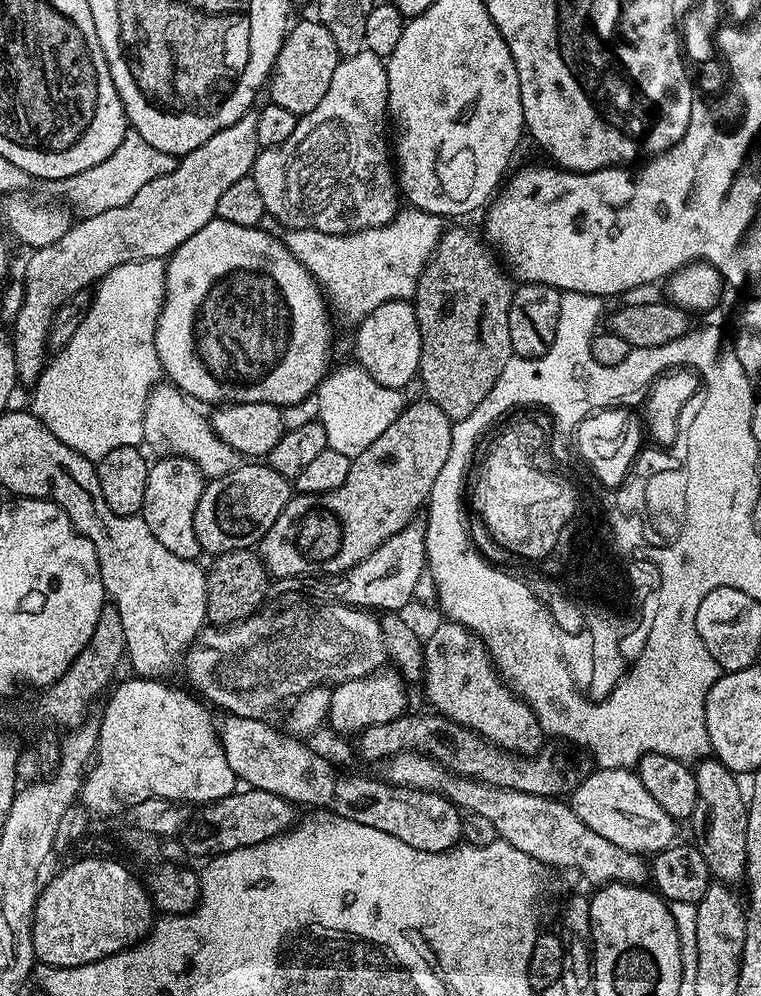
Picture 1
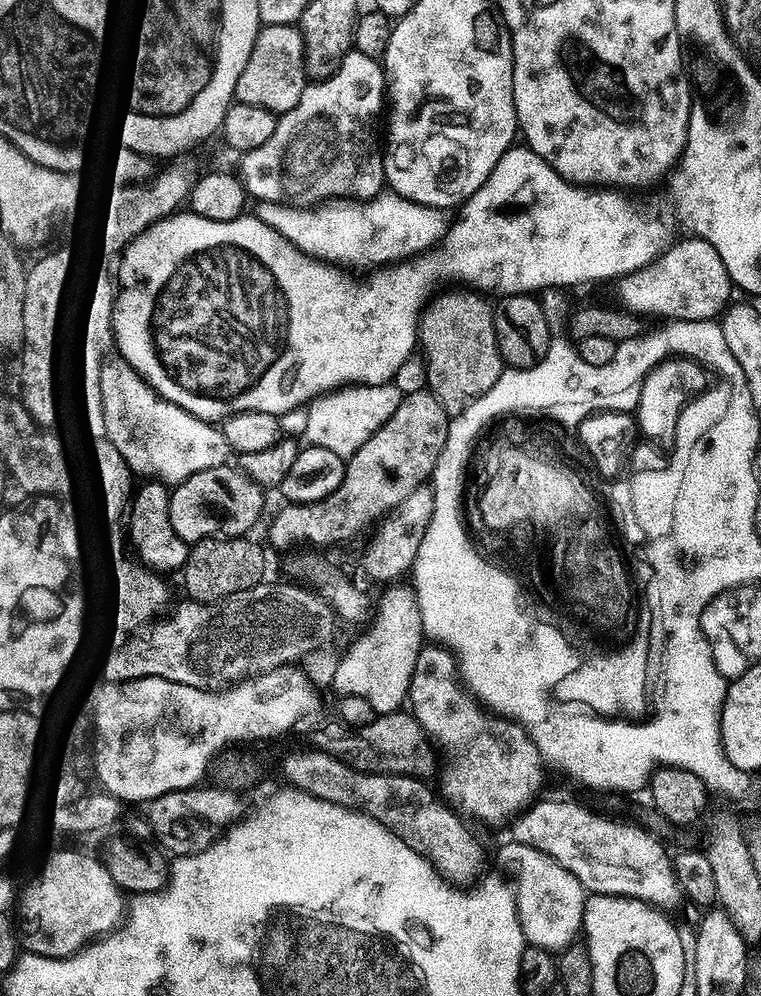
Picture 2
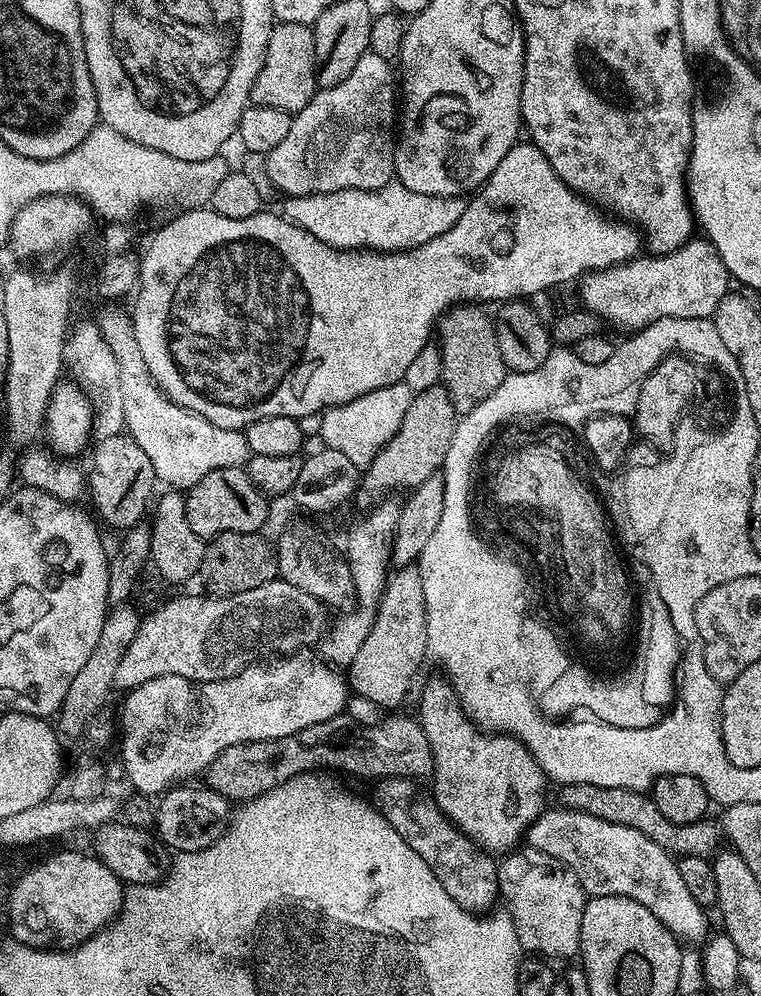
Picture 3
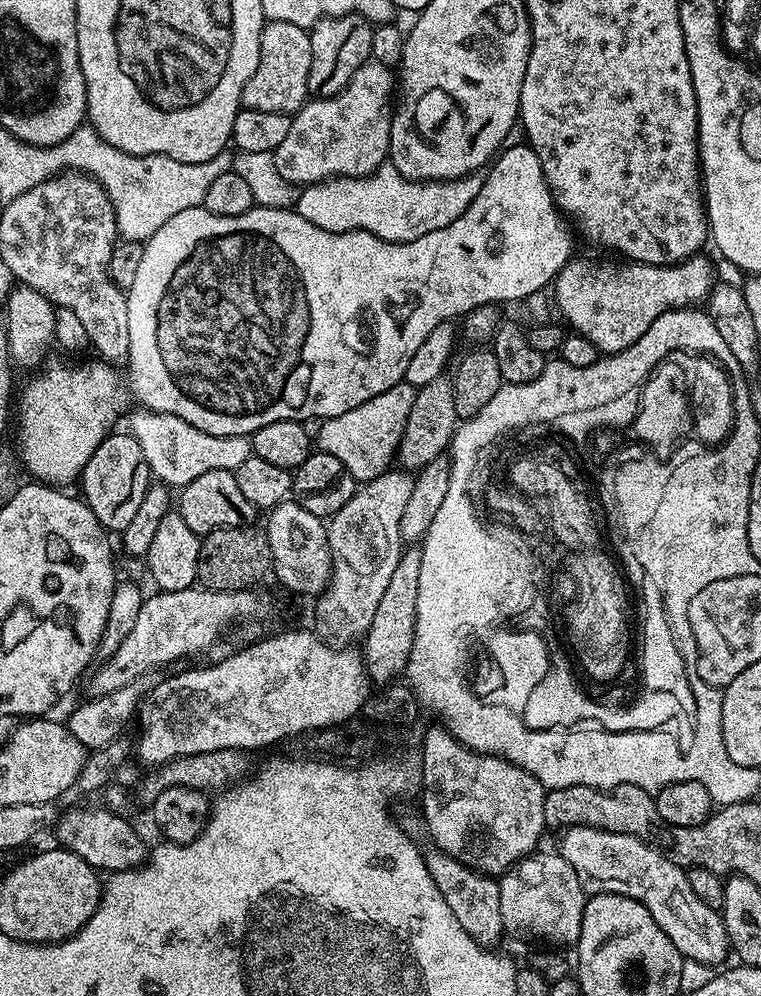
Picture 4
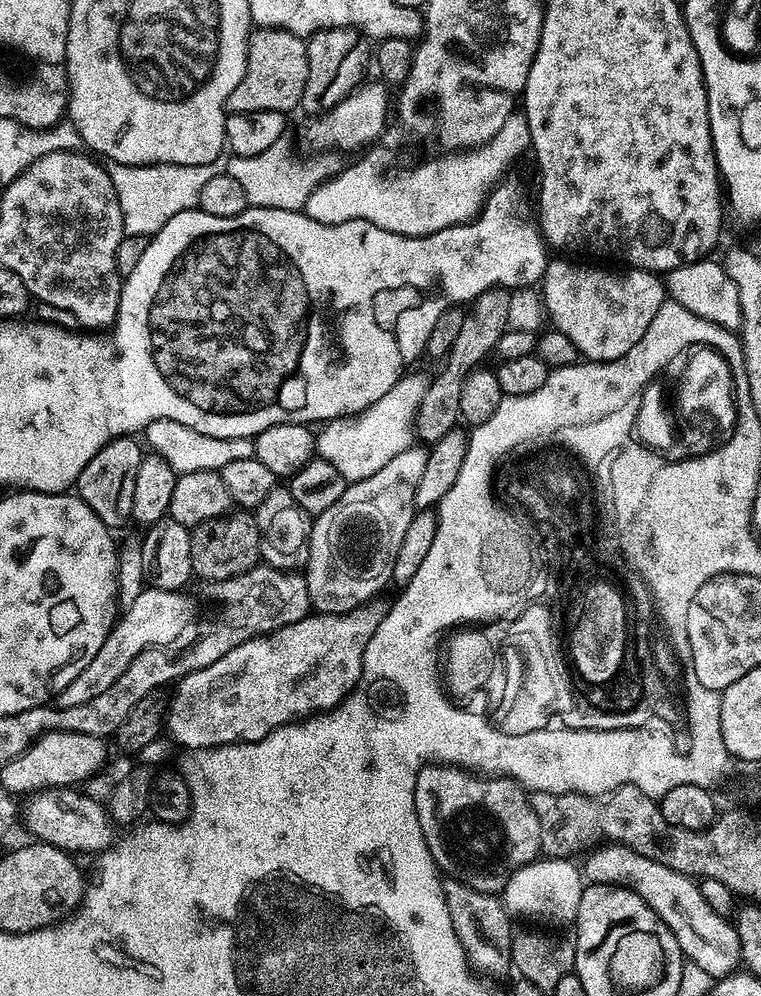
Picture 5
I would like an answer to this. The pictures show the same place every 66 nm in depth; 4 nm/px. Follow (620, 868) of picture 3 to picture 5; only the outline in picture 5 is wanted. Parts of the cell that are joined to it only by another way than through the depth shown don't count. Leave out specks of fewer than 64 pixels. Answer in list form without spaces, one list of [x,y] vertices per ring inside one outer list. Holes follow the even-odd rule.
[[[608,842],[589,852],[592,853],[582,864],[583,875],[589,883],[616,884],[638,893],[674,934],[685,959],[704,970],[713,980],[737,971],[742,961],[741,942],[736,927],[727,917],[714,913],[707,905],[699,883],[693,877],[678,874],[670,867],[630,850],[625,844]]]

